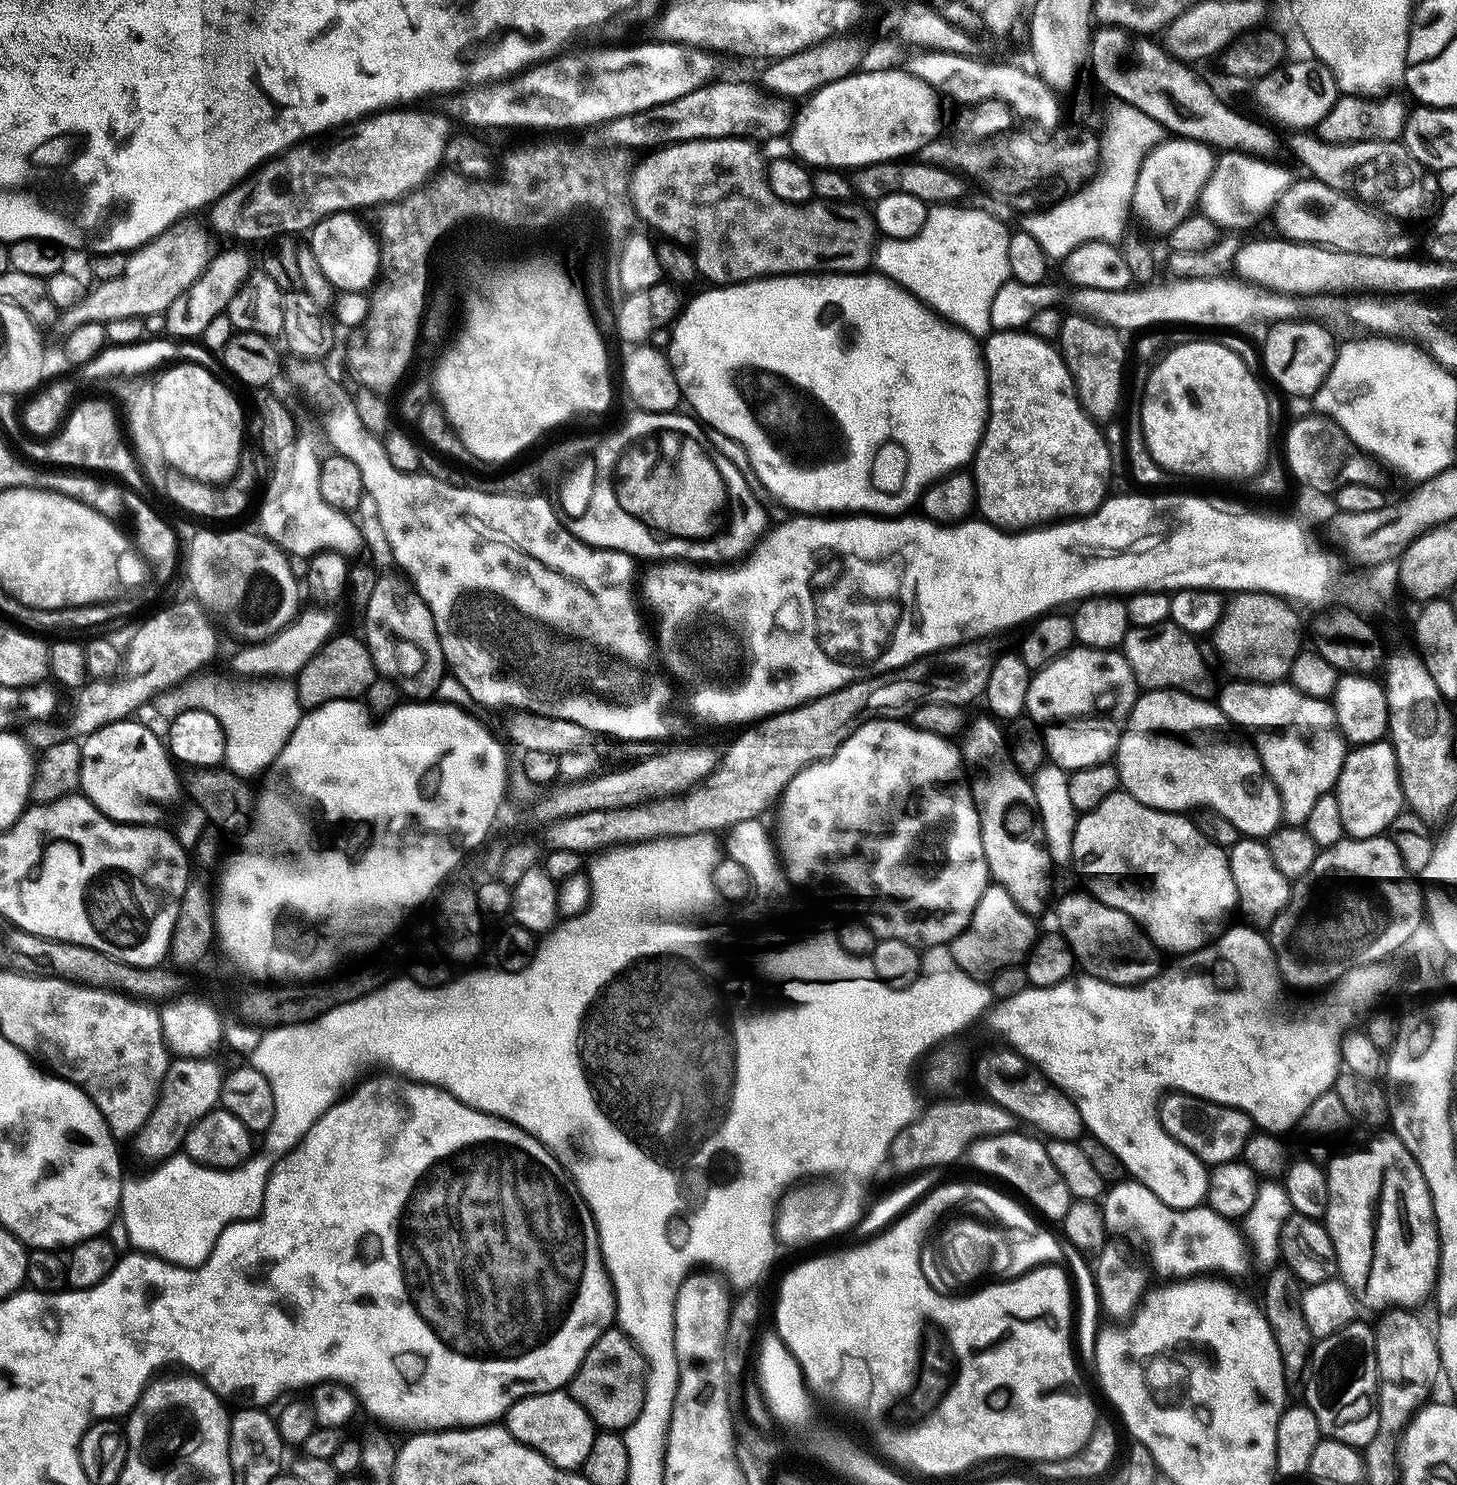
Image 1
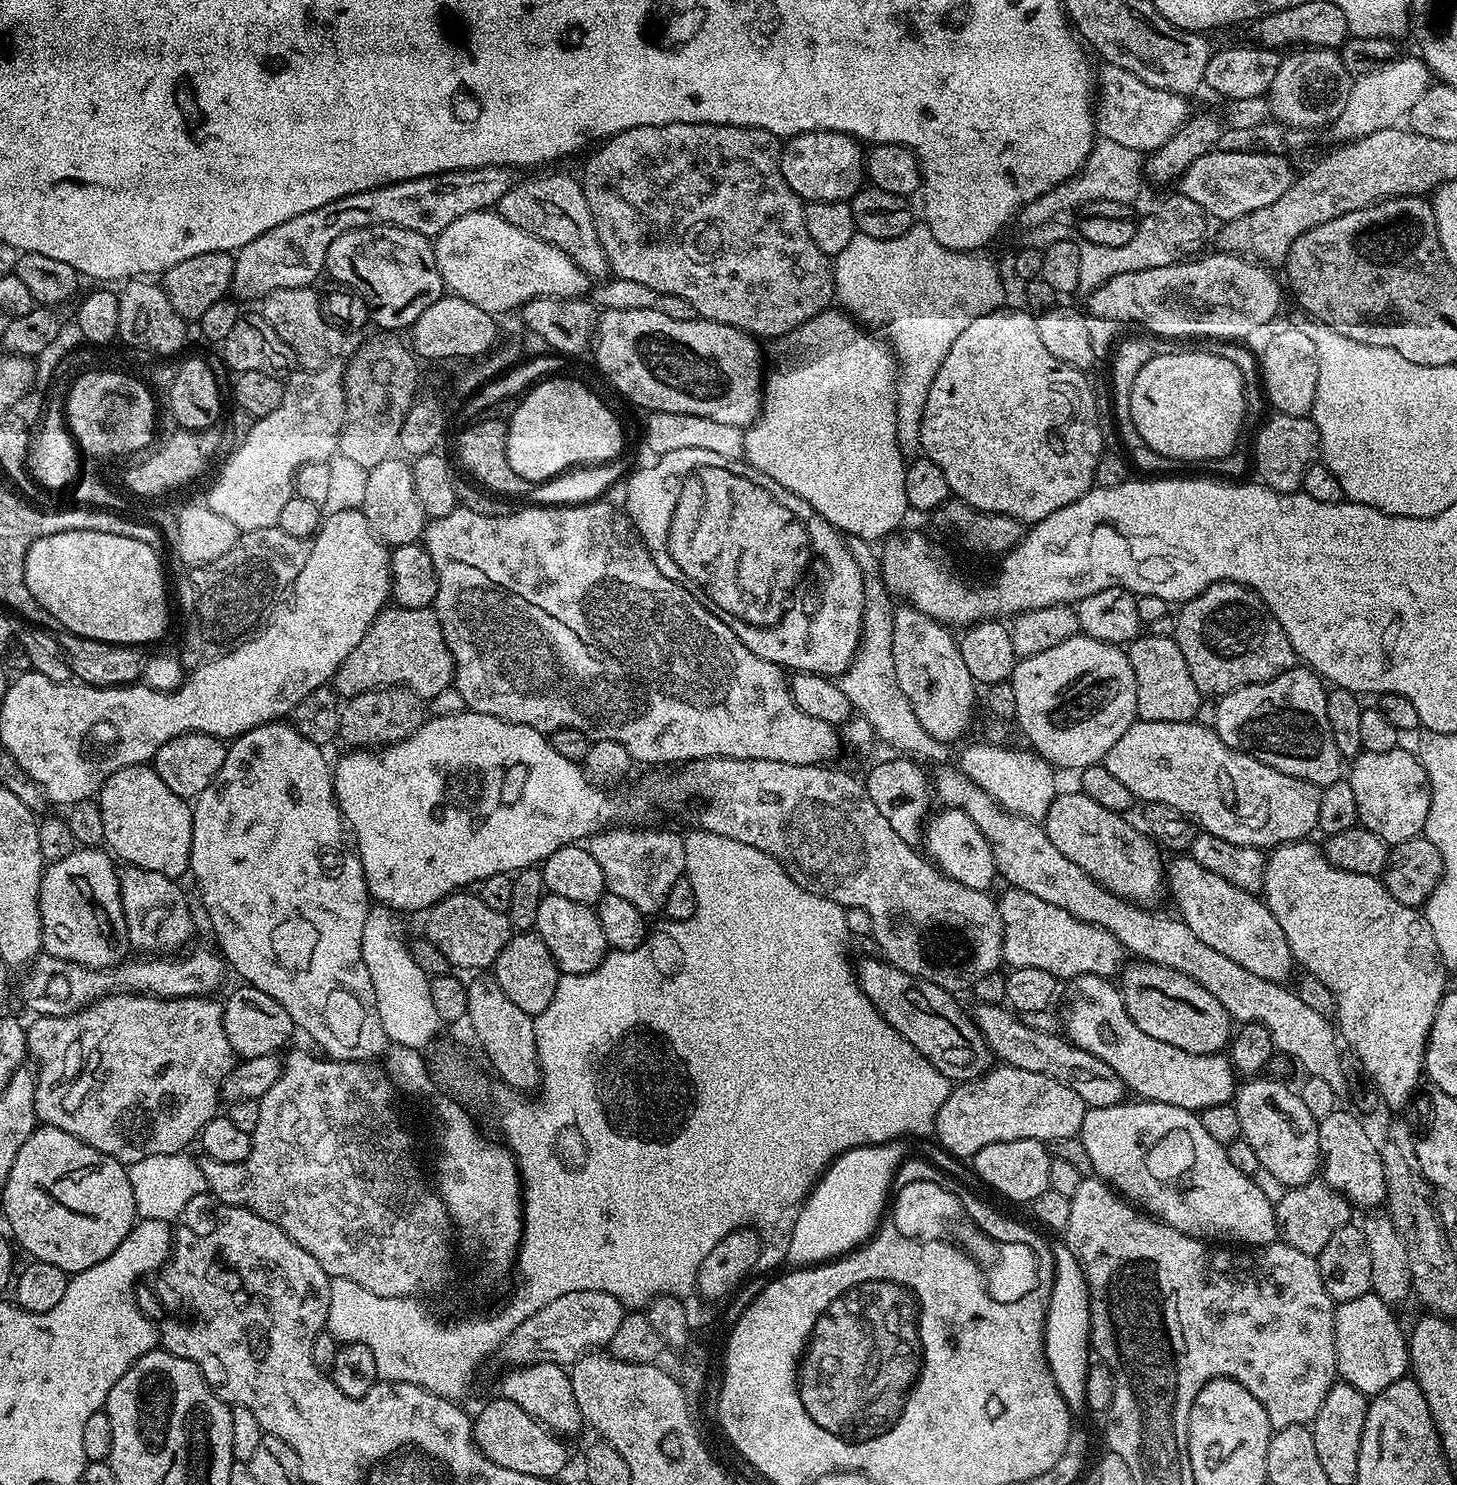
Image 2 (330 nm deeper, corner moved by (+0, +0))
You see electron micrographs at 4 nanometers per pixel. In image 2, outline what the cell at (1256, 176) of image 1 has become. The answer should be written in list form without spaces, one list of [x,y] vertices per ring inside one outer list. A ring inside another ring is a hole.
[[[1404,56],[1401,60],[1393,58],[1370,74],[1355,77],[1346,106],[1330,128],[1330,131],[1337,136],[1337,141],[1347,142],[1369,136],[1378,130],[1399,125],[1407,117],[1414,102],[1430,86],[1427,64],[1423,59],[1413,56]]]

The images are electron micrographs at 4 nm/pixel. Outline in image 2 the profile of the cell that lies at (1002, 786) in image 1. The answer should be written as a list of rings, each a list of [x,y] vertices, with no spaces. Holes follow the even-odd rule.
[[[902,606],[895,609],[894,630],[893,630],[893,654],[894,654],[894,671],[898,676],[898,686],[902,686],[903,693],[912,703],[914,714],[918,716],[918,721],[922,724],[922,728],[928,731],[933,738],[945,742],[953,742],[952,740],[960,740],[972,728],[972,715],[976,712],[976,704],[978,708],[978,685],[973,680],[970,670],[966,670],[966,662],[962,662],[962,654],[957,637],[951,636],[949,629],[945,625],[940,624],[934,618],[930,618],[925,612],[920,612],[917,608],[911,606]]]

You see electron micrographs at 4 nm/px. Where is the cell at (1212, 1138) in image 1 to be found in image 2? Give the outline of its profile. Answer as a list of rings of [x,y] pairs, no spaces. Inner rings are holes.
[[[976,1004],[971,1009],[972,1021],[978,1026],[982,1038],[991,1049],[993,1057],[1009,1068],[1030,1070],[1054,1078],[1062,1086],[1074,1090],[1078,1098],[1088,1108],[1102,1108],[1125,1103],[1126,1089],[1122,1078],[1099,1060],[1094,1054],[1082,1050],[1077,1044],[1063,1035],[1043,1032],[1040,1028],[1031,1028],[1023,1024],[1021,1017],[1007,1007],[998,1004]],[[974,1009],[974,1010],[973,1010]]]

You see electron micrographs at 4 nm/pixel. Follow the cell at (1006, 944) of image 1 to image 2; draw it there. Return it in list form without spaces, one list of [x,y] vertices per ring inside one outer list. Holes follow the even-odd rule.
[[[1011,886],[1005,889],[996,900],[996,909],[1000,915],[1000,924],[1004,927],[1002,960],[1009,969],[1038,966],[1038,970],[1050,970],[1050,974],[1058,978],[1086,974],[1112,978],[1121,971],[1126,953],[1114,934],[1082,922],[1066,910],[1050,906],[1042,902],[1042,898],[1034,898],[1034,894],[1026,890]]]

